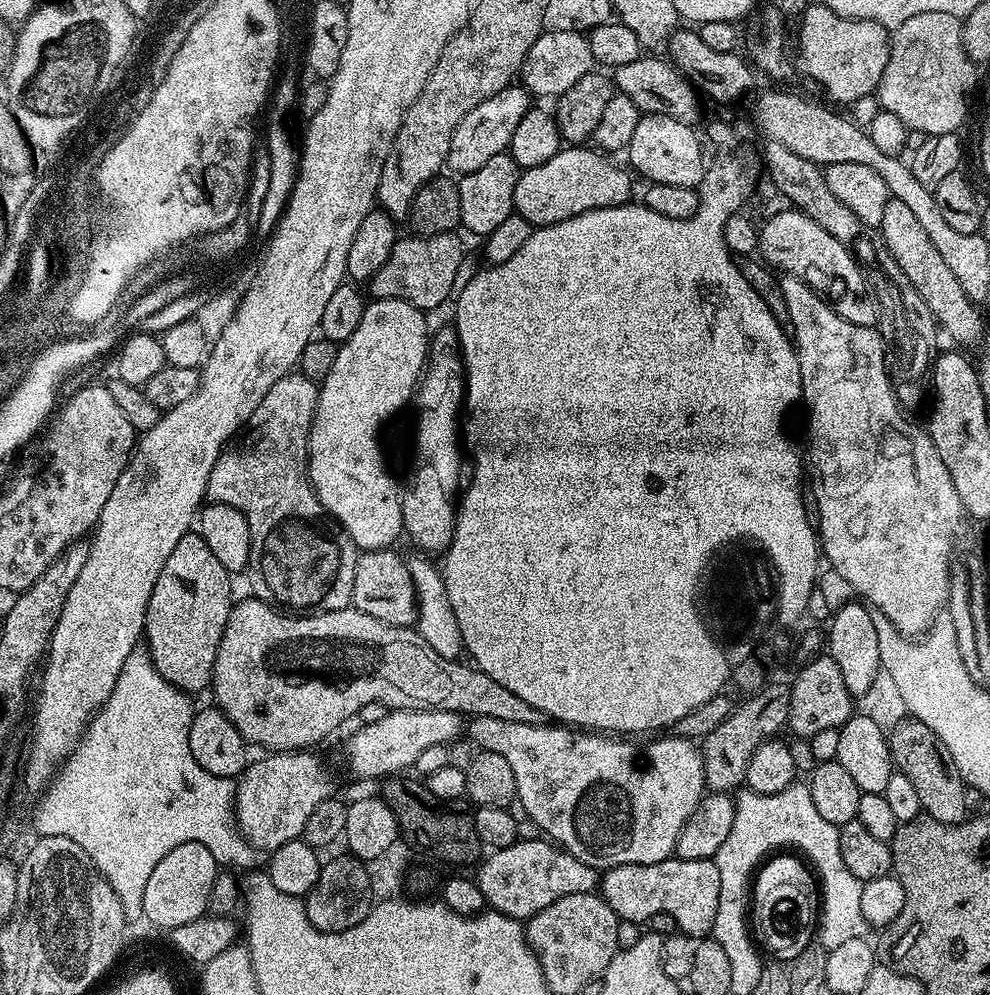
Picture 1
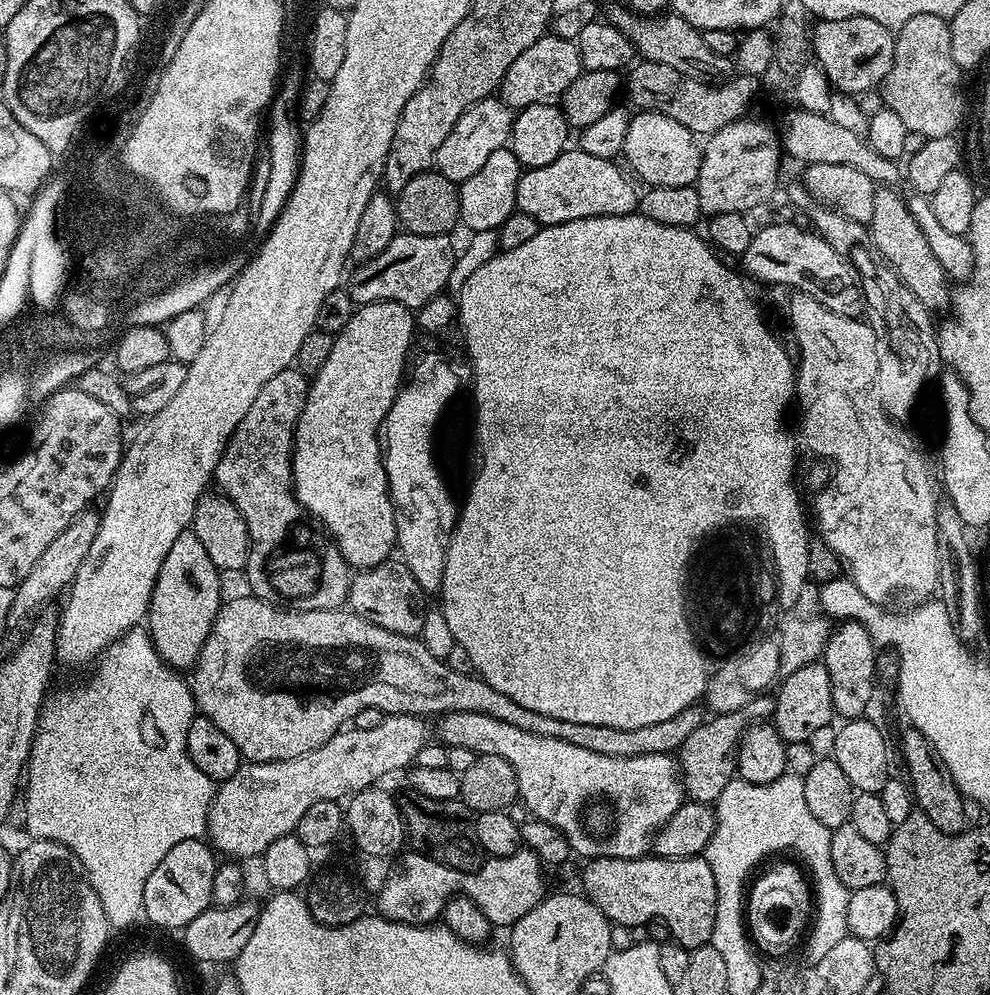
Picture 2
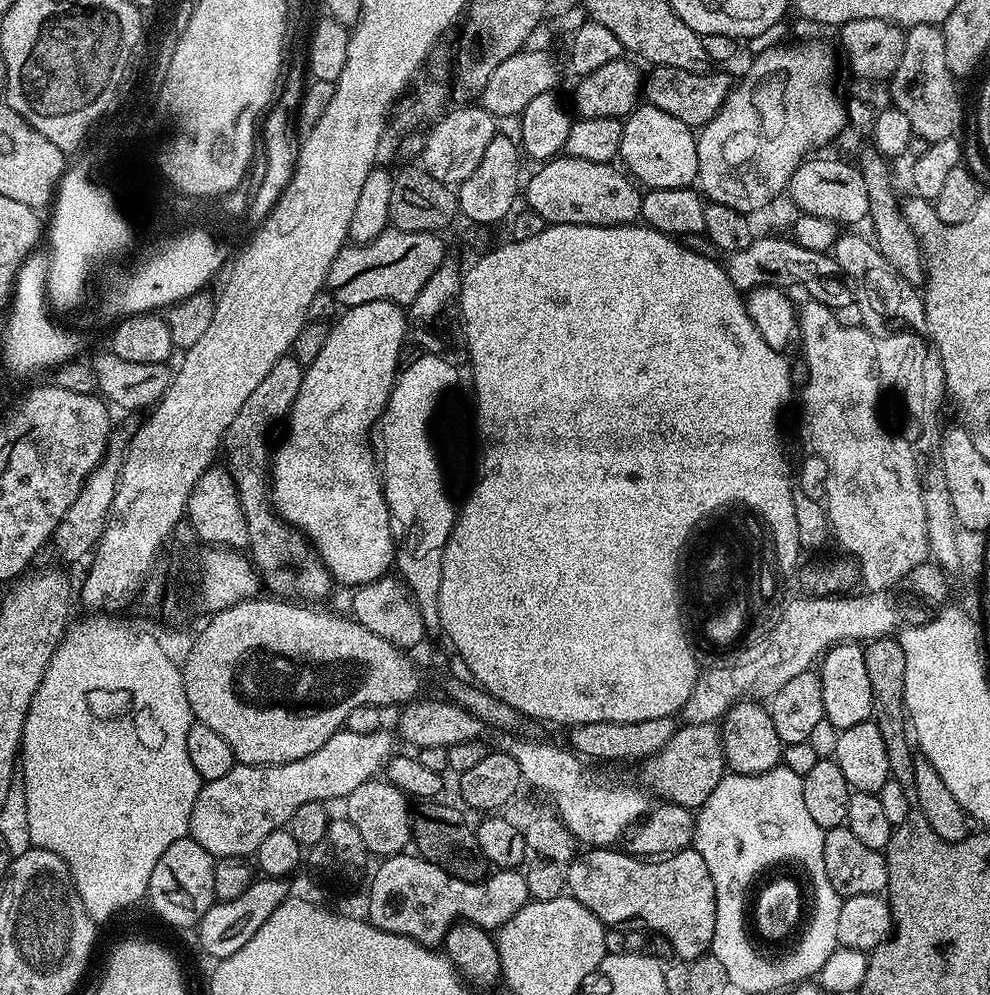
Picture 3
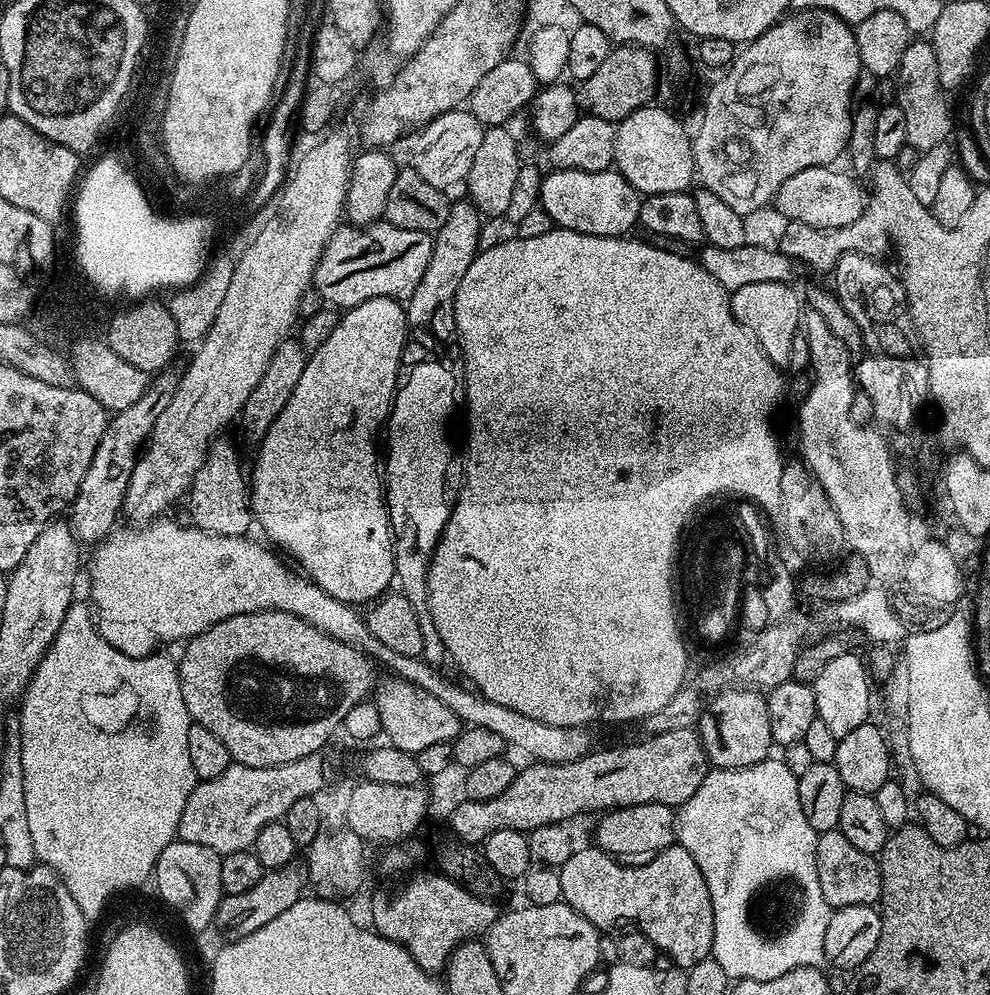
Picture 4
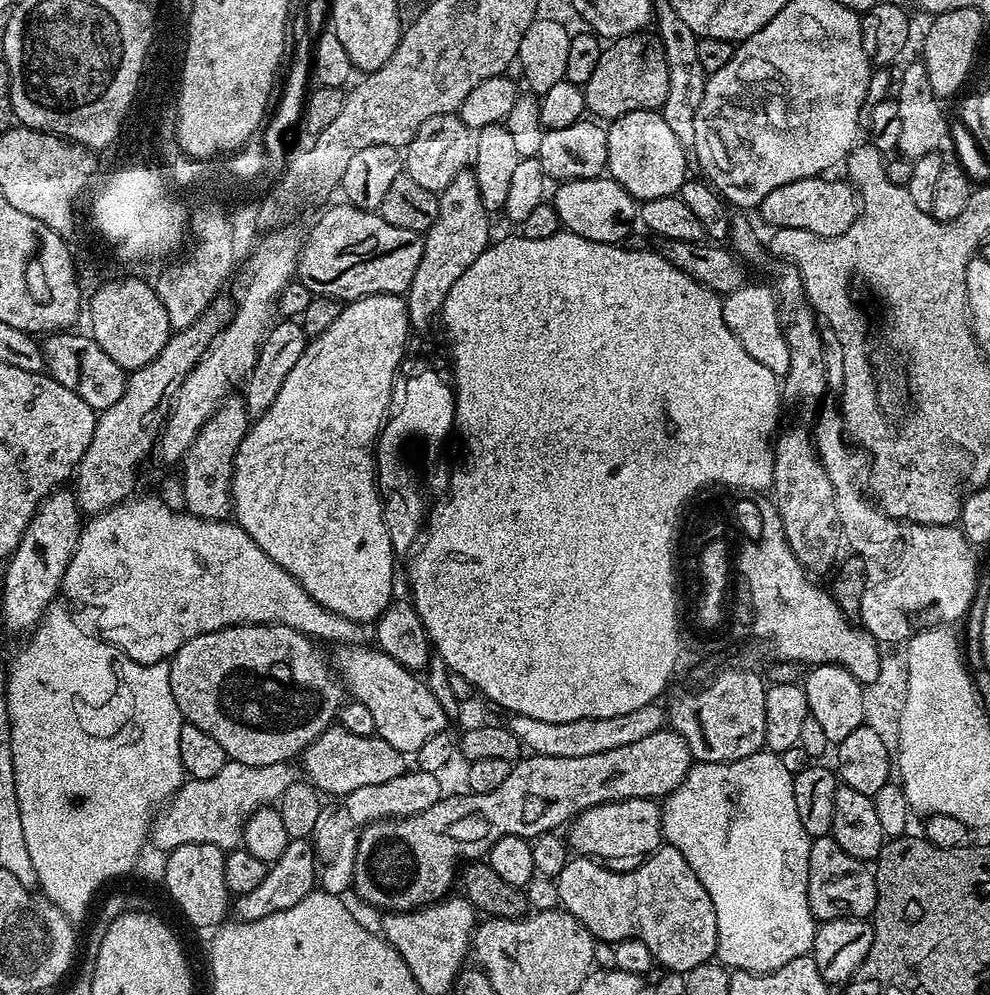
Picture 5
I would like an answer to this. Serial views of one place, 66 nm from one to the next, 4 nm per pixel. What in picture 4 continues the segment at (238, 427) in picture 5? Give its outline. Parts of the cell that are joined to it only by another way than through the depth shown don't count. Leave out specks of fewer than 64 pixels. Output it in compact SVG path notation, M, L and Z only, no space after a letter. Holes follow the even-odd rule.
M224 439L213 440L204 454L202 466L198 466L198 472L194 474L186 493L188 512L192 515L191 523L202 530L223 536L248 536L248 527L253 527L254 517L250 507L250 488L246 483L246 468L240 465L235 446Z

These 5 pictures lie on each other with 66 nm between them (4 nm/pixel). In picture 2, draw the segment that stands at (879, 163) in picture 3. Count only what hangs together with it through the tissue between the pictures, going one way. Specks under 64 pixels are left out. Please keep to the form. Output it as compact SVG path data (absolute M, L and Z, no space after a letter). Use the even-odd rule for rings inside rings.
M892 186L877 187L874 194L874 214L870 216L868 231L872 233L872 246L876 253L896 271L896 277L922 302L924 307L933 313L940 312L950 304L950 288L942 270L942 262L934 258L934 250L926 243L926 234L922 234L922 226L914 222L914 214L910 214L908 201L896 193Z

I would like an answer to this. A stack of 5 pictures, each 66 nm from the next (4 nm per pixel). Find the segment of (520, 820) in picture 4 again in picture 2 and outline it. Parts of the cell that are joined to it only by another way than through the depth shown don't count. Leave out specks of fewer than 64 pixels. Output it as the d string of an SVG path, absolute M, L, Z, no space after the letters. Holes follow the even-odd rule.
M763 694L751 701L743 711L722 713L705 719L694 734L690 734L678 749L678 767L684 781L684 790L689 801L697 804L715 805L716 799L737 775L736 755L740 740L748 731L750 722L764 722L772 715L776 701L771 695Z

